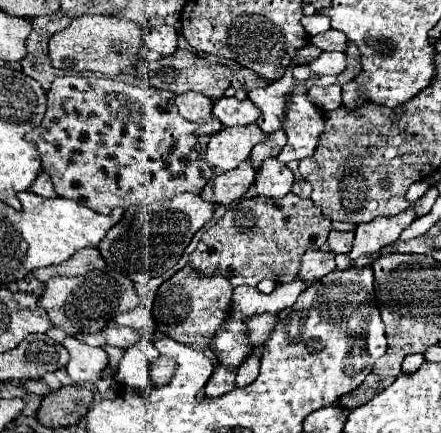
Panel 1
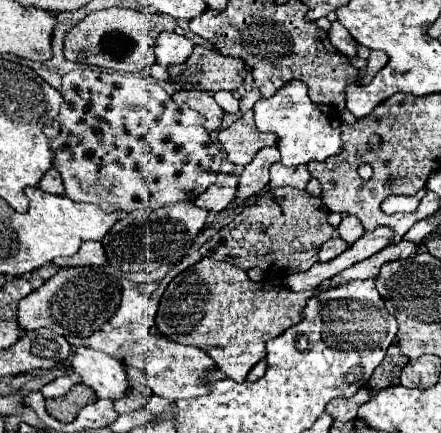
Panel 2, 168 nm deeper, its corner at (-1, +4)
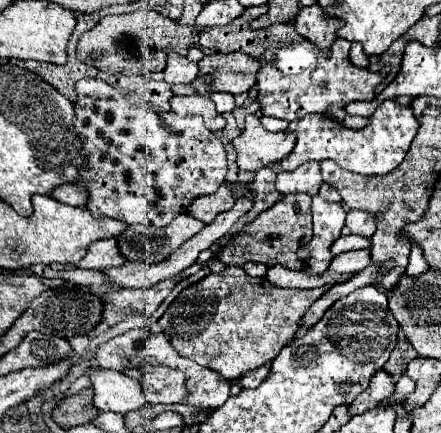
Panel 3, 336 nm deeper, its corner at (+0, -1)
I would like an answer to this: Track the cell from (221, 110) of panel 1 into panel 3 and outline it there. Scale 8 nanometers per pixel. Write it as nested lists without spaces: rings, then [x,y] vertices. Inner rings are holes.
[[[213,93],[211,99],[213,99],[213,103],[215,103],[217,113],[229,113],[229,111],[235,109],[235,99],[233,99],[233,95],[229,95],[229,93]]]

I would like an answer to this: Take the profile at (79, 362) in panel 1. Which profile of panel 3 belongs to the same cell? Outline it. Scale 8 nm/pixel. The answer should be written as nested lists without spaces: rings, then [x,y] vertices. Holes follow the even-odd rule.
[[[97,371],[89,375],[95,391],[95,407],[99,411],[113,411],[125,415],[129,411],[139,409],[145,403],[145,395],[141,383],[125,377],[119,371]]]

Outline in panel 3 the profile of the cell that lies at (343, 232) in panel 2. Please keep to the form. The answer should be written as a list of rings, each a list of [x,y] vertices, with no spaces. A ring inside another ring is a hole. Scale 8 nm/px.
[[[351,209],[347,213],[347,223],[345,223],[351,233],[363,235],[363,237],[371,237],[375,233],[375,215],[363,209]]]

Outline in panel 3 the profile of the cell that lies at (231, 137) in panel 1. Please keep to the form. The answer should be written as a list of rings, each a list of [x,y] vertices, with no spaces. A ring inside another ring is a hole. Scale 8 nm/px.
[[[247,115],[247,125],[241,137],[233,141],[237,149],[237,165],[243,171],[259,171],[287,157],[295,147],[297,137],[287,131],[271,133],[261,125],[257,115]]]

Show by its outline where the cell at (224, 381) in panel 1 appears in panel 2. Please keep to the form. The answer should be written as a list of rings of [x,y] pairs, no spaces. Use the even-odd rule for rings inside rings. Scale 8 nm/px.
[[[202,258],[166,286],[156,324],[160,334],[178,344],[186,344],[188,334],[188,344],[204,350],[226,378],[244,382],[250,368],[266,356],[266,340],[296,324],[306,300],[314,292],[292,294],[268,282],[254,284],[246,272],[234,268],[230,262]]]

